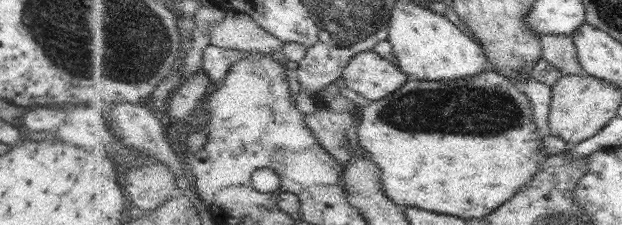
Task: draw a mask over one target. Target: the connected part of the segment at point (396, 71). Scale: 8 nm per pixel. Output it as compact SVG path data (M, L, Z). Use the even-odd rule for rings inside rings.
M374 49L351 61L342 83L364 98L378 101L402 89L410 79L409 73Z

